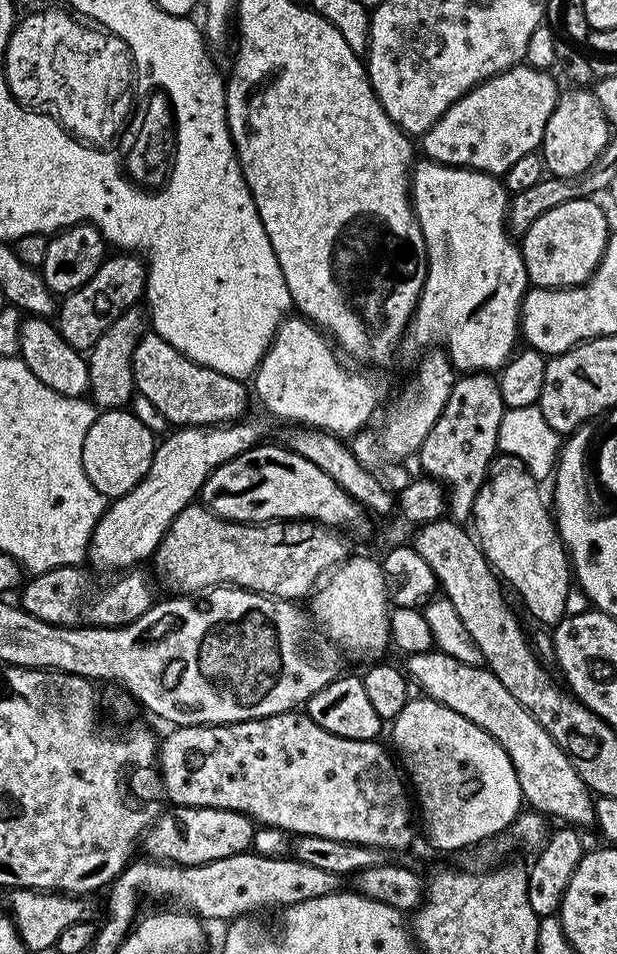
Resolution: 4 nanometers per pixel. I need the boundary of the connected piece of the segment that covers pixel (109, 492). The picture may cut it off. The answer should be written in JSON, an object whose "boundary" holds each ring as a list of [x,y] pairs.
{"boundary":[[[113,408],[104,410],[97,415],[94,426],[90,426],[90,434],[86,434],[86,442],[82,442],[82,466],[86,470],[86,478],[105,498],[115,498],[125,496],[146,474],[152,465],[152,459],[156,453],[157,437],[152,437],[152,432],[135,416],[134,413],[128,412],[124,408]]]}

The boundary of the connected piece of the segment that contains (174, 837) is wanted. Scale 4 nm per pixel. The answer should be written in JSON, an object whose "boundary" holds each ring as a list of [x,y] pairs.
{"boundary":[[[179,806],[173,807],[171,809],[173,812],[164,812],[160,817],[153,819],[151,823],[149,823],[143,837],[142,837],[142,848],[144,844],[144,852],[145,857],[151,858],[156,862],[167,862],[169,865],[175,866],[175,864],[180,864],[176,866],[183,866],[188,870],[195,870],[200,867],[202,864],[213,864],[215,860],[226,860],[228,861],[232,856],[238,856],[249,851],[248,848],[252,844],[252,839],[256,836],[256,831],[258,831],[257,825],[247,816],[246,814],[242,814],[241,812],[235,812],[234,810],[222,810],[221,808],[182,808]]]}

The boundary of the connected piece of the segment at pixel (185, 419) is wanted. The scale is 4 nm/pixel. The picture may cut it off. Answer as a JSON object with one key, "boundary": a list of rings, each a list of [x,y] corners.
{"boundary":[[[149,331],[136,343],[132,355],[132,382],[137,393],[140,392],[152,403],[152,408],[160,416],[165,416],[172,426],[203,428],[223,426],[239,421],[248,408],[250,388],[243,379],[227,376],[218,370],[210,370],[174,350],[166,338],[157,332]]]}

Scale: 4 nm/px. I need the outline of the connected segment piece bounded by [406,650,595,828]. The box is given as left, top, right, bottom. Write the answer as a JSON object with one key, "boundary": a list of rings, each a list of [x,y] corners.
{"boundary":[[[439,650],[411,653],[407,660],[409,677],[415,685],[417,682],[429,699],[462,714],[486,730],[506,750],[518,778],[521,797],[533,811],[580,828],[593,825],[595,807],[592,794],[578,778],[568,756],[546,734],[545,728],[518,705],[495,674],[484,666],[458,662],[452,655]]]}

